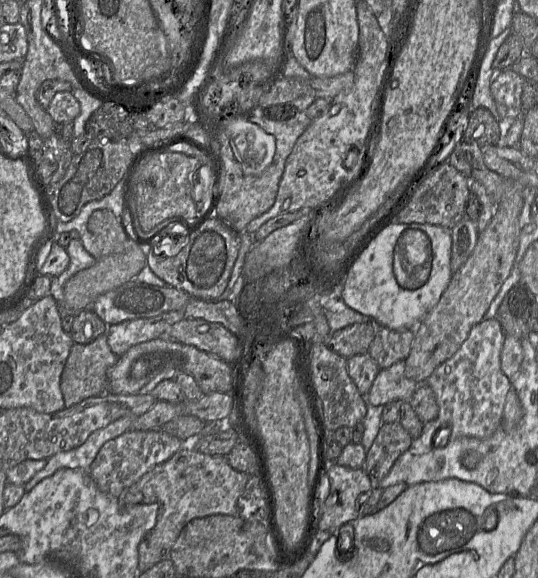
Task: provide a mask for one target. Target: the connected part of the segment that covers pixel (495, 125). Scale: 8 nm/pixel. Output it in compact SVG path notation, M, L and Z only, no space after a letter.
M485 108L473 110L469 116L463 141L482 148L497 145L500 139L500 125L494 116Z

